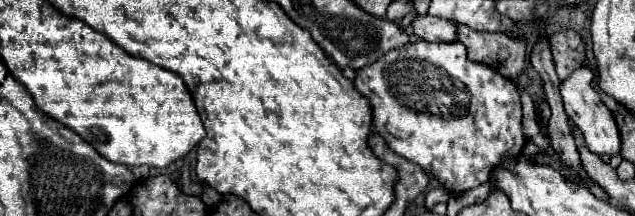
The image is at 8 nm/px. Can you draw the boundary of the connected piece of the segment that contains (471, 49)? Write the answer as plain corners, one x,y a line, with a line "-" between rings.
459,25
459,41
467,47
467,57
471,61
485,61
509,79
515,79
529,67
529,47
523,39
513,39
505,33
481,33
467,25

